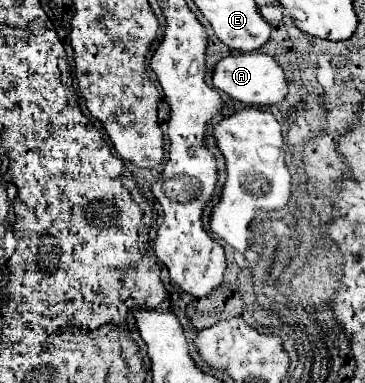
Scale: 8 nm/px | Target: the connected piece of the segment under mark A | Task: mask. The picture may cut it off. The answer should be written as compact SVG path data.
M249 52L249 54L237 54L223 58L213 72L213 86L227 96L253 106L273 106L285 100L287 96L287 78L281 68L281 64L263 52Z

